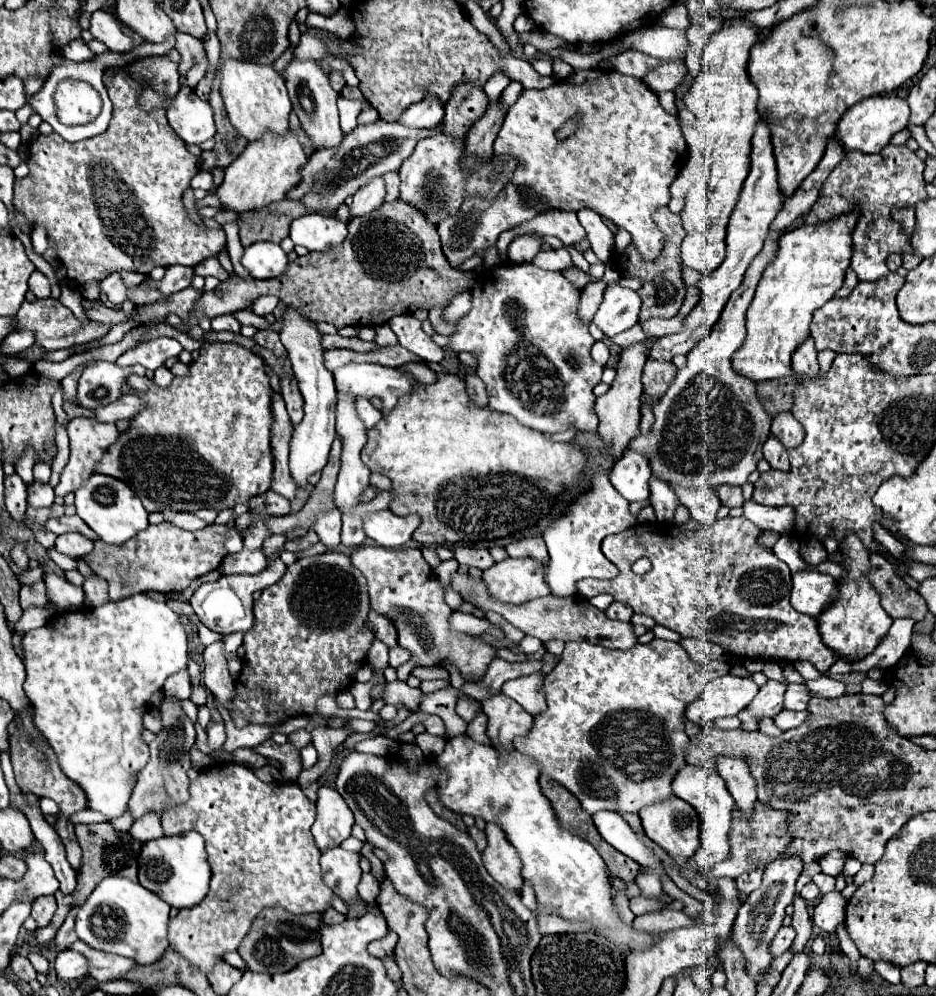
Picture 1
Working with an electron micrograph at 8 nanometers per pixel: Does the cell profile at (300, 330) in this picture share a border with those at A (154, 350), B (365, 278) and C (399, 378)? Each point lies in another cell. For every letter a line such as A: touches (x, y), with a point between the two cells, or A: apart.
A: apart
B: touches (303, 312)
C: touches (334, 382)

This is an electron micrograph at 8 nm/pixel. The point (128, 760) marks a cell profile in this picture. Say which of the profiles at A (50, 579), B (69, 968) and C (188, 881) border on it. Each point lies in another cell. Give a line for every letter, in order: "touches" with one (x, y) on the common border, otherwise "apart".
A: touches (71, 609)
B: apart
C: apart

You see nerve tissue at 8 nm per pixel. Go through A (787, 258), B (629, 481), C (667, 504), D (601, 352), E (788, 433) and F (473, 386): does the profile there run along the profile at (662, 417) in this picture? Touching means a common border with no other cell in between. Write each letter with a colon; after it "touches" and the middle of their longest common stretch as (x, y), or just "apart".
A: touches (746, 312)
B: touches (646, 458)
C: touches (661, 479)
D: apart
E: touches (770, 426)
F: apart

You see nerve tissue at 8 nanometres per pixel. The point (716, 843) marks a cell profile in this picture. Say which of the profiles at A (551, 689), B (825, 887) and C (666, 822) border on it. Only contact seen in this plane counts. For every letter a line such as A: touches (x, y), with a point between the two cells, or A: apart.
A: touches (674, 776)
B: apart
C: touches (700, 820)

